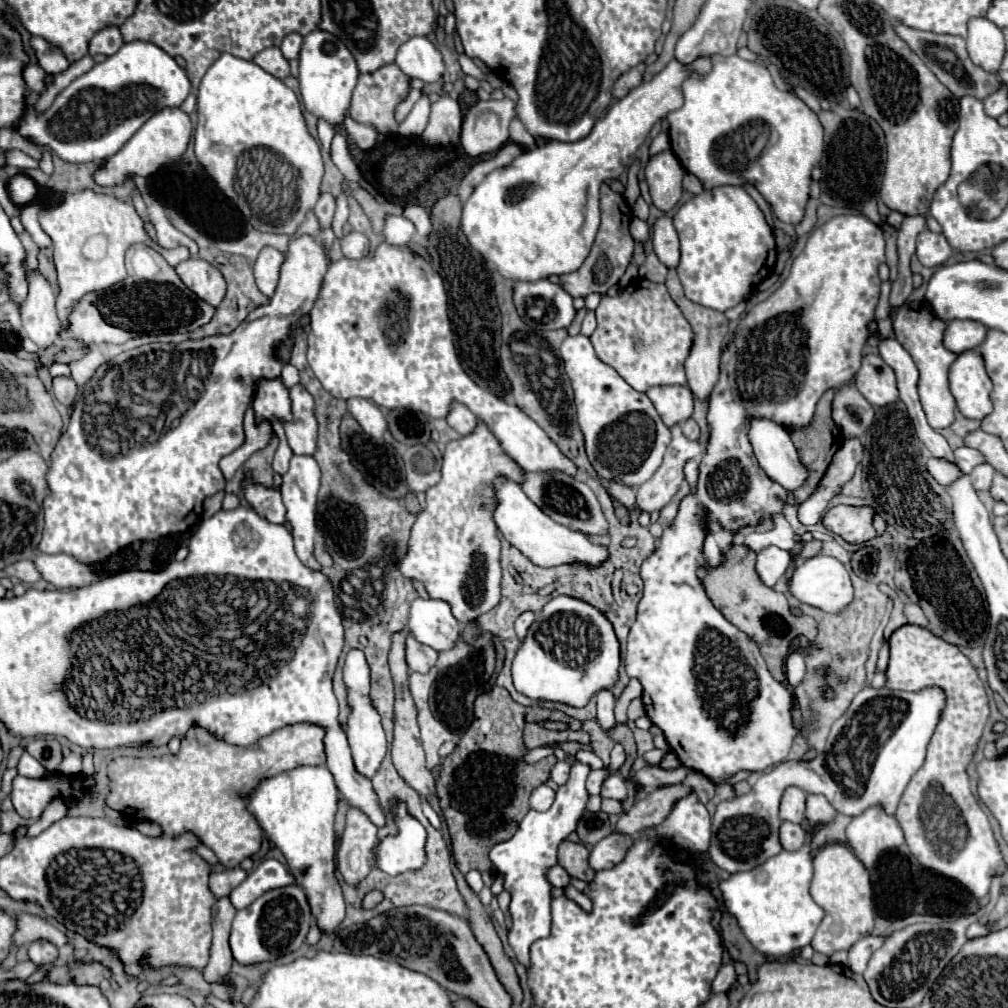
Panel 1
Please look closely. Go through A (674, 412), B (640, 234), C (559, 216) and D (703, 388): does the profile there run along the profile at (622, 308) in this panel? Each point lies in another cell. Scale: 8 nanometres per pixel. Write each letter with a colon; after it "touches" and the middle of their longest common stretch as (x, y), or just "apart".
A: touches (666, 384)
B: apart
C: apart
D: touches (689, 326)

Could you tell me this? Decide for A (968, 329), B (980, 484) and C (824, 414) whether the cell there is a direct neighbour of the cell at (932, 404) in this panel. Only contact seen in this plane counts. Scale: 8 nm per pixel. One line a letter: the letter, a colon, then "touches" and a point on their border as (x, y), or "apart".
A: touches (943, 343)
B: apart
C: apart

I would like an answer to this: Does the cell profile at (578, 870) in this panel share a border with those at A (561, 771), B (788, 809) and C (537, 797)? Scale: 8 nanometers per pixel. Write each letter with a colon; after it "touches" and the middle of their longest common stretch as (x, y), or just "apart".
A: apart
B: apart
C: apart

